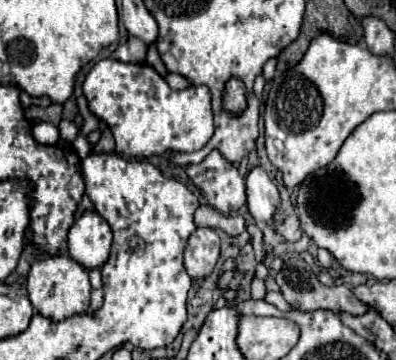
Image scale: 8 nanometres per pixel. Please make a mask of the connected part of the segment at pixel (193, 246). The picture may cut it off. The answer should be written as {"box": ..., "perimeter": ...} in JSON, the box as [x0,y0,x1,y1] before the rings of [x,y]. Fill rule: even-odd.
{"box":[184,228,220,280],"perimeter":[[[198,228],[184,250],[184,266],[192,280],[204,280],[212,274],[220,256],[220,236],[212,228]]]}

